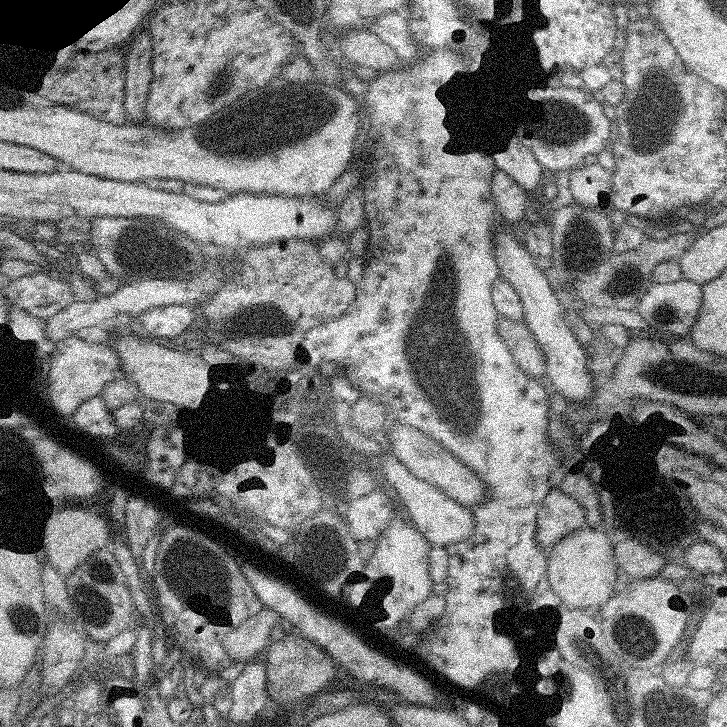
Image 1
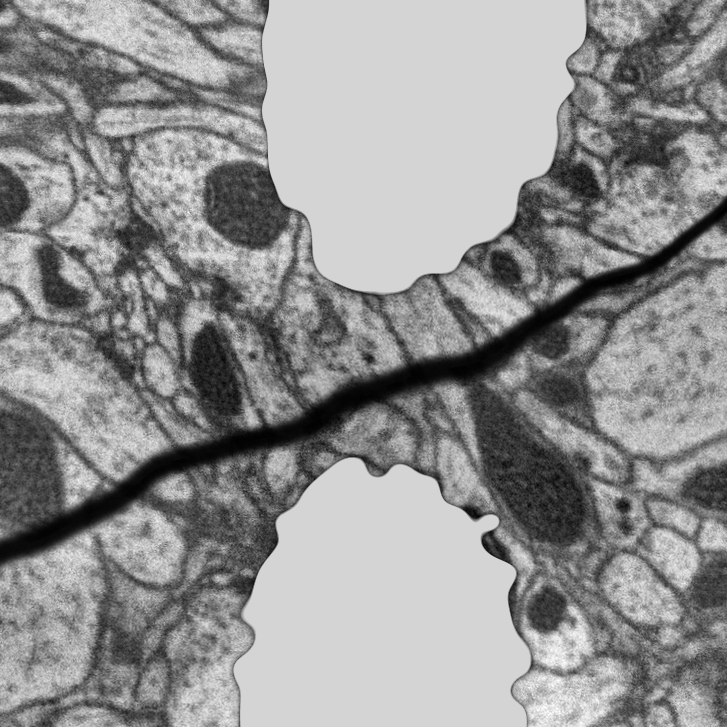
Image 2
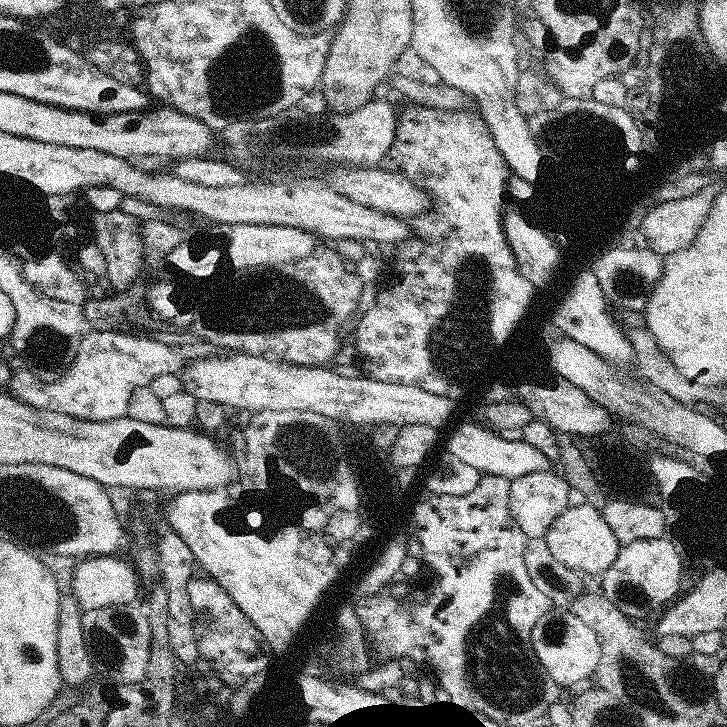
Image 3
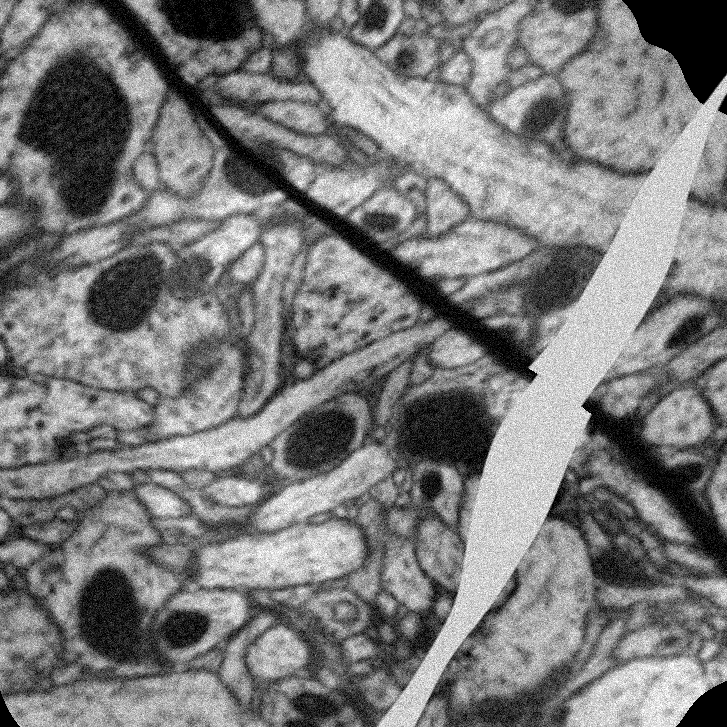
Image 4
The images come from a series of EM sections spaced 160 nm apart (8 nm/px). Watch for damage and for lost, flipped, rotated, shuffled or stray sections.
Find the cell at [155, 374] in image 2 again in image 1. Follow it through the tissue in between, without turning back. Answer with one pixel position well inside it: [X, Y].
[96, 420]

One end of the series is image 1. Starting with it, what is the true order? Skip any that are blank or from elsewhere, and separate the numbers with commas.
1, 3, 4, 2

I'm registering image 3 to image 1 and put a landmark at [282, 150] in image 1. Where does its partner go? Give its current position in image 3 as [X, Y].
[295, 159]

